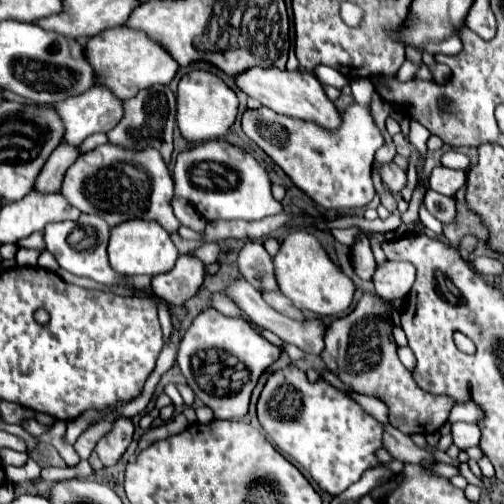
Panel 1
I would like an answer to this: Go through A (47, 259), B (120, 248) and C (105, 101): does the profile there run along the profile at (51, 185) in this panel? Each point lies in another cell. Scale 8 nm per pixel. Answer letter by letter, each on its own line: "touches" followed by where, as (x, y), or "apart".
A: apart
B: apart
C: touches (70, 144)

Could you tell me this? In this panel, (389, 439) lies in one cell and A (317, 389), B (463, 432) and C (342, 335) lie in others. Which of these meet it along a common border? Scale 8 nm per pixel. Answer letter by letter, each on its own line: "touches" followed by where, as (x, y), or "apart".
A: touches (381, 435)
B: apart
C: touches (398, 429)

